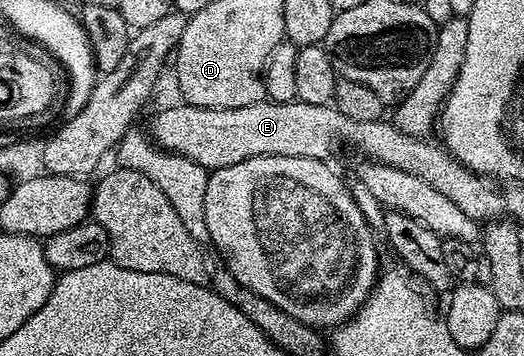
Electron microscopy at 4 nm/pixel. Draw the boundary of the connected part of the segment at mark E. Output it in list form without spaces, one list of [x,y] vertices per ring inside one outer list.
[[[266,97],[255,105],[243,105],[235,109],[207,109],[206,107],[165,107],[153,119],[153,124],[147,127],[152,142],[176,155],[187,157],[208,171],[218,171],[227,165],[239,165],[239,161],[247,161],[247,157],[307,157],[308,159],[332,160],[340,143],[354,147],[366,160],[391,165],[395,169],[403,169],[407,173],[415,173],[427,181],[427,185],[435,185],[438,193],[443,193],[467,213],[467,217],[478,221],[493,221],[506,214],[505,197],[499,190],[496,191],[494,182],[465,167],[450,155],[444,146],[437,147],[433,141],[415,139],[400,131],[392,122],[380,119],[379,121],[351,121],[343,117],[337,108],[330,105],[307,105],[300,101],[291,103],[275,103]]]

